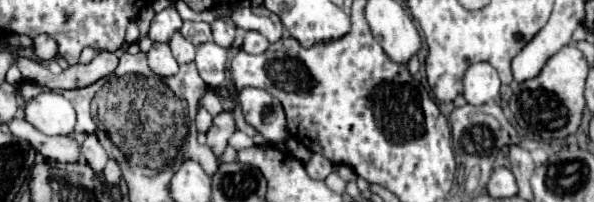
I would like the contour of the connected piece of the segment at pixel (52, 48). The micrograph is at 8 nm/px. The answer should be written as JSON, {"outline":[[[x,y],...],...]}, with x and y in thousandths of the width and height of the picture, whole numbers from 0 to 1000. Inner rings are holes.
{"outline":[[[62,173],[56,193],[56,262],[69,302],[86,302],[96,272],[96,213],[82,173]]]}

